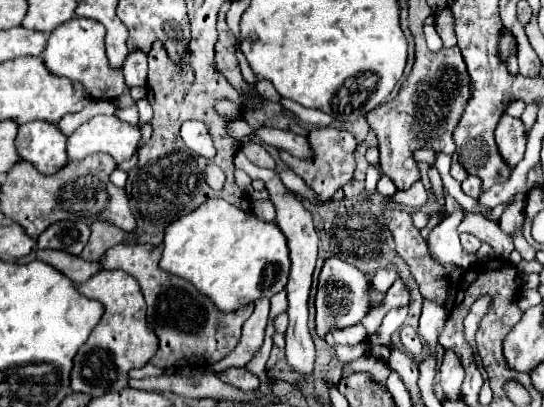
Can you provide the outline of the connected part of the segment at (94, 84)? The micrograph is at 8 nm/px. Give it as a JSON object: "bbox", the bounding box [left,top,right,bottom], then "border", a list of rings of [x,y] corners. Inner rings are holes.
{"bbox":[42,16,126,100],"border":[[[74,16],[66,24],[60,24],[48,36],[48,44],[46,44],[42,58],[44,58],[44,64],[50,68],[50,72],[82,82],[86,86],[86,90],[92,94],[92,98],[112,100],[112,98],[120,96],[126,88],[122,72],[118,68],[112,68],[110,60],[106,60],[104,28],[96,20]]]}

